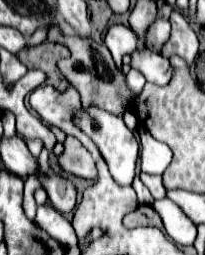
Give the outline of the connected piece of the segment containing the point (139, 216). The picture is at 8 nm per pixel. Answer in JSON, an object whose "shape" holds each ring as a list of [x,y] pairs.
{"shape":[[[139,205],[133,213],[129,213],[129,215],[125,217],[125,225],[127,225],[127,227],[137,227],[137,225],[155,225],[155,227],[159,227],[159,229],[165,232],[159,213],[157,213],[153,207],[149,207],[149,205]]]}

